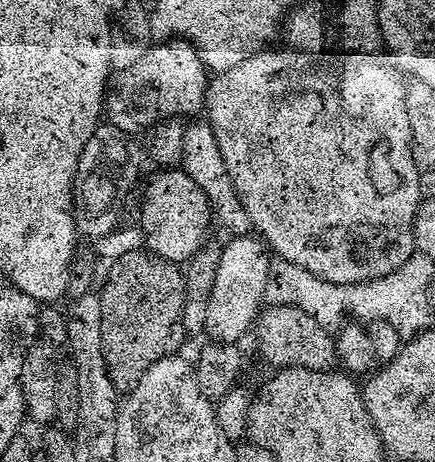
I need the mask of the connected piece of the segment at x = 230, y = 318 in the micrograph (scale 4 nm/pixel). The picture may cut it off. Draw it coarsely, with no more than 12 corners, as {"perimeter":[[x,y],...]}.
{"perimeter":[[257,237],[221,247],[205,335],[237,343],[265,299],[270,256]]}

